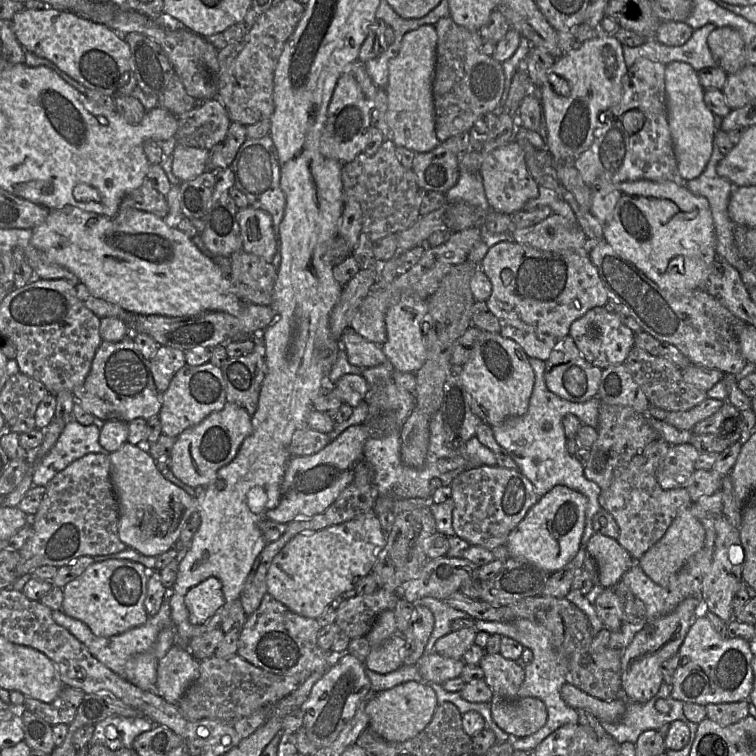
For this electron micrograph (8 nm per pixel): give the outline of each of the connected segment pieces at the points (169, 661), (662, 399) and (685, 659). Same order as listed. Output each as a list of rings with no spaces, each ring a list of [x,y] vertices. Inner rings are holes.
[[[174,644],[167,654],[159,660],[157,666],[157,680],[154,691],[172,705],[178,704],[178,701],[189,686],[195,682],[200,675],[200,661],[191,655],[187,647],[183,646],[184,645]]]
[[[633,346],[625,365],[651,406],[668,412],[686,411],[707,398],[707,391],[700,390],[684,381],[681,369],[674,363],[664,357],[653,355],[640,347]]]
[[[703,609],[690,626],[677,655],[679,657],[679,664],[674,673],[671,685],[672,699],[703,706],[707,704],[729,703],[749,699],[753,686],[751,660],[754,657],[750,650],[750,643],[739,637],[728,638],[719,635],[714,630],[707,617],[703,615]]]

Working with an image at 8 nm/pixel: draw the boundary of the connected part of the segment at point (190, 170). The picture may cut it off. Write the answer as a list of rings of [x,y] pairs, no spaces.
[[[177,142],[172,154],[172,172],[181,182],[192,180],[206,171],[208,157],[209,150]]]

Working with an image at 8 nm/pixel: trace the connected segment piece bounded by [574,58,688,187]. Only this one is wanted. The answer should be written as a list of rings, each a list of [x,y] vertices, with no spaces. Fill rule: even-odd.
[[[647,58],[637,59],[633,66],[628,68],[622,80],[622,96],[619,103],[599,115],[599,121],[602,126],[595,131],[595,139],[592,145],[574,161],[574,166],[589,187],[596,183],[621,183],[637,180],[671,181],[677,185],[686,186],[688,181],[685,181],[678,171],[668,124],[665,69],[666,65],[663,63]],[[630,110],[638,110],[644,115],[642,128],[634,134],[627,133],[622,124],[623,115]]]

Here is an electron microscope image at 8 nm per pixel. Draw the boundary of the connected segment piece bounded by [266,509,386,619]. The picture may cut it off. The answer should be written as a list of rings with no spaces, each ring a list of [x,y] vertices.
[[[373,509],[342,524],[300,533],[272,560],[266,576],[267,592],[292,612],[317,619],[337,596],[355,589],[372,572],[385,544],[386,533]]]

